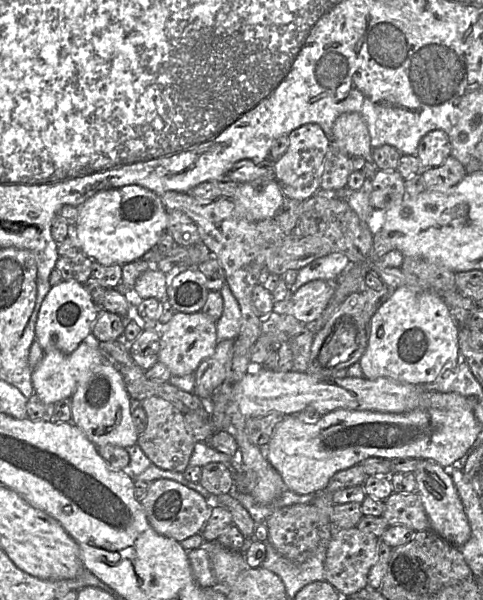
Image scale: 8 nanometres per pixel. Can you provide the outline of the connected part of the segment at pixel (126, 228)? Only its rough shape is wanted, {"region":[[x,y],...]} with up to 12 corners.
{"region":[[96,192],[78,208],[79,250],[102,265],[143,259],[167,232],[160,195]]}

